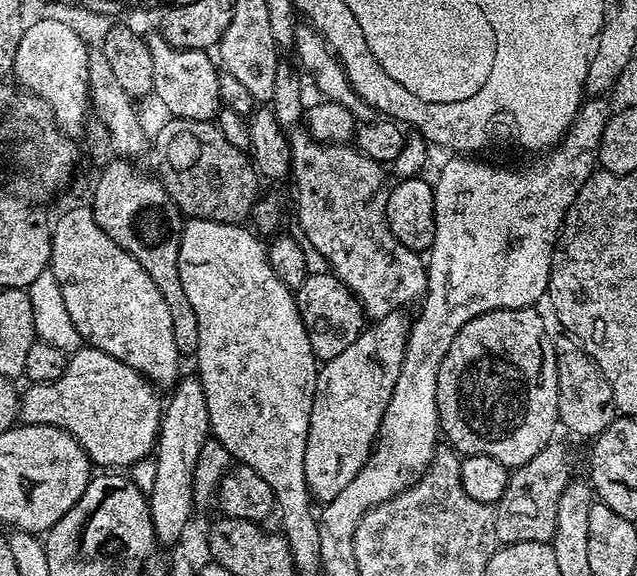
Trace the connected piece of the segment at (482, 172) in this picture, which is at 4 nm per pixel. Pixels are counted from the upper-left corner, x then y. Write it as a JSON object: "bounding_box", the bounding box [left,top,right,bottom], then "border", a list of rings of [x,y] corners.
{"bounding_box":[317,99,612,545],"border":[[[586,99],[574,116],[574,123],[566,132],[564,140],[553,149],[543,152],[539,161],[526,165],[523,169],[505,169],[502,165],[489,165],[470,155],[460,155],[453,164],[446,166],[442,174],[441,185],[434,186],[434,218],[436,231],[434,242],[428,250],[428,280],[426,295],[421,302],[422,310],[413,320],[410,337],[406,341],[406,355],[400,367],[400,379],[392,391],[392,399],[384,411],[382,426],[378,429],[378,440],[370,451],[370,458],[364,467],[336,495],[336,499],[325,502],[317,514],[318,530],[324,531],[326,545],[328,539],[340,539],[340,529],[346,529],[346,535],[354,535],[362,516],[380,503],[392,499],[398,493],[409,489],[430,466],[440,445],[438,427],[438,408],[436,407],[436,379],[440,375],[440,363],[452,347],[452,339],[476,315],[484,315],[497,309],[529,309],[537,306],[538,300],[547,296],[550,288],[550,264],[554,254],[554,244],[562,228],[562,221],[568,215],[568,207],[580,195],[580,187],[595,172],[596,158],[604,127],[612,106],[606,99]]]}

